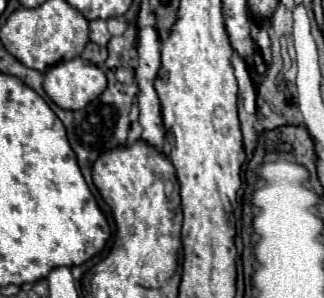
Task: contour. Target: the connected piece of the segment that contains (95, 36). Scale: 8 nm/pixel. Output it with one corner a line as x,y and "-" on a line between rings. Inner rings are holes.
93,20
89,22
89,38
91,42
99,44
99,46
105,46
111,38
109,30
107,30
107,22
105,20

